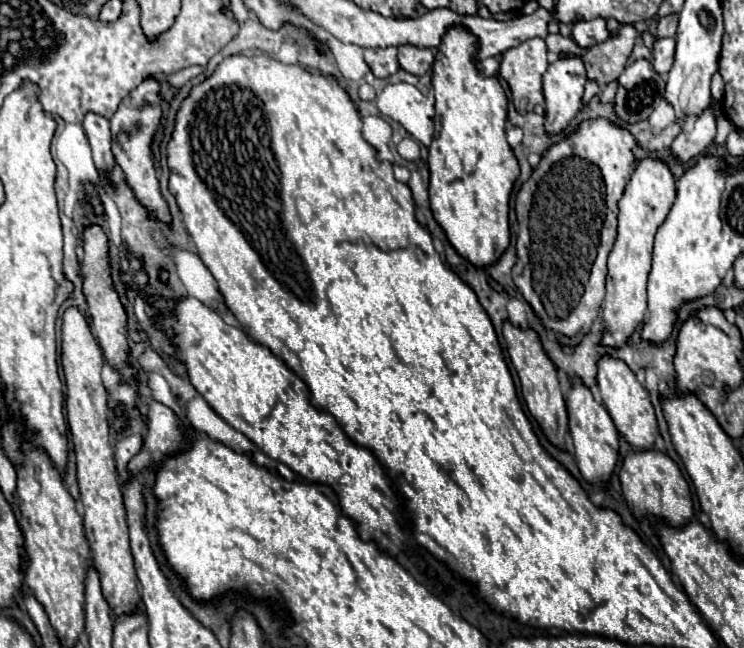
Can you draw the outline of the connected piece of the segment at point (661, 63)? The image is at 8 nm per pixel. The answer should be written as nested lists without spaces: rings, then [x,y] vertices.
[[[657,39],[655,47],[653,47],[655,71],[661,75],[669,73],[671,65],[673,65],[673,57],[675,57],[675,39]]]

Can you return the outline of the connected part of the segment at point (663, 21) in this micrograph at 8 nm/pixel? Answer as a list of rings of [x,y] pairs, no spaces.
[[[677,15],[661,17],[659,19],[659,27],[657,27],[657,37],[675,37],[675,33],[677,33],[677,21],[679,21]]]

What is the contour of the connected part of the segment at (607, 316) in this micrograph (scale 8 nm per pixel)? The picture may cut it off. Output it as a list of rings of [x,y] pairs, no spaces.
[[[641,159],[637,161],[635,173],[629,177],[625,193],[619,201],[619,233],[615,239],[615,247],[609,255],[609,273],[607,273],[607,295],[601,305],[603,321],[607,323],[603,337],[603,345],[619,347],[637,325],[645,319],[647,311],[647,275],[651,269],[651,253],[655,231],[667,219],[669,209],[675,201],[675,177],[669,165],[663,159]]]

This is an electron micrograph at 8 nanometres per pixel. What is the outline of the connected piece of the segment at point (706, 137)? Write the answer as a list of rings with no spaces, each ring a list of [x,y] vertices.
[[[707,107],[695,121],[695,127],[689,131],[689,133],[679,133],[679,137],[673,141],[671,149],[675,153],[675,157],[685,163],[701,153],[707,151],[707,147],[713,143],[715,139],[715,131],[717,131],[717,125],[715,125],[715,113],[713,113],[713,107]]]

